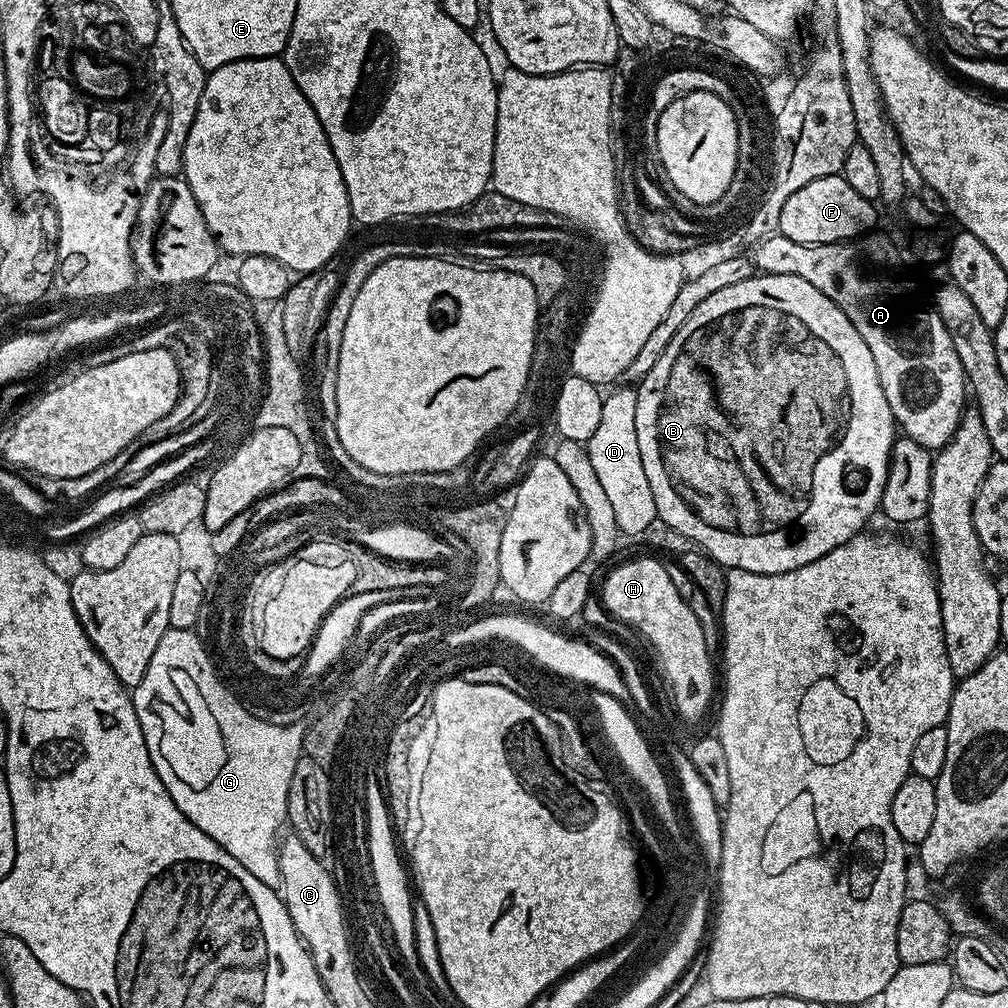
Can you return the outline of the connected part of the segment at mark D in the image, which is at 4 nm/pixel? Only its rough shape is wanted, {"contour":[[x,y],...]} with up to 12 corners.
{"contour":[[633,387],[604,396],[586,442],[619,533],[658,518]]}

